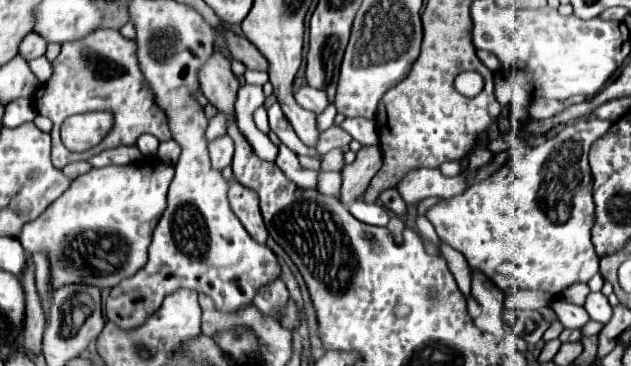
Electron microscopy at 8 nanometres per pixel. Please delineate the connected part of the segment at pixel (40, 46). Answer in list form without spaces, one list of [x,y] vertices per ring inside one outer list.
[[[28,33],[20,43],[20,55],[26,57],[28,61],[42,57],[46,53],[46,45],[48,45],[46,39],[42,39],[38,33]]]

